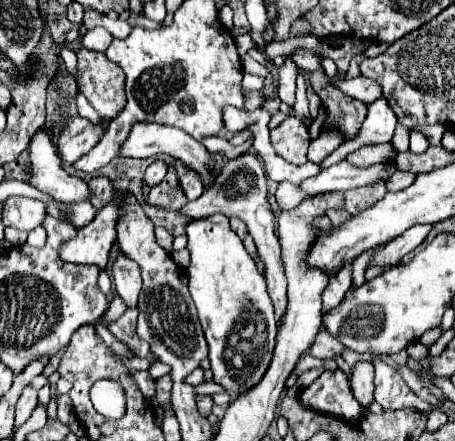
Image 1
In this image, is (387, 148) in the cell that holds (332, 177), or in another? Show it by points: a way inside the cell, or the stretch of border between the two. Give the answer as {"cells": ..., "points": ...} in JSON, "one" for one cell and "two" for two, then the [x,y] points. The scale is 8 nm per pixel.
{"cells":"two","points":[[346,160],[351,165],[361,169],[377,164],[391,164]]}

